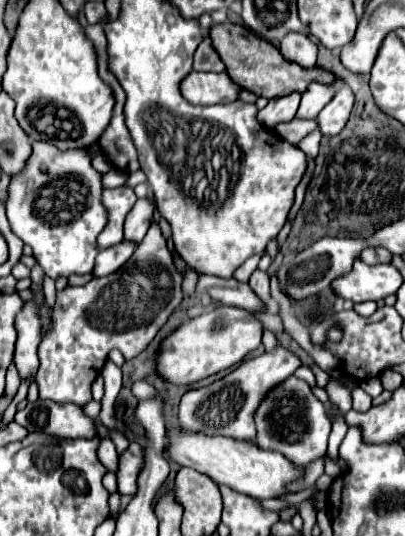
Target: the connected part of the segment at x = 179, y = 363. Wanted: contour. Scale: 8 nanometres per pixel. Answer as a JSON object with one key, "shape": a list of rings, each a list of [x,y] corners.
{"shape":[[[217,307],[183,323],[161,343],[157,369],[171,383],[189,385],[239,363],[247,353],[255,351],[261,341],[263,323],[253,313],[239,307]]]}

